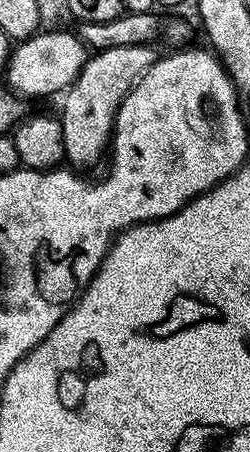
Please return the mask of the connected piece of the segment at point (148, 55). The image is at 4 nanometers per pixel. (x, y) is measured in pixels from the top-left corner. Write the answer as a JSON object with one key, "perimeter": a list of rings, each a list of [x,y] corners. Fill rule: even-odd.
{"perimeter":[[[135,44],[93,51],[78,78],[63,93],[64,105],[58,109],[58,115],[64,139],[64,155],[73,169],[92,168],[103,156],[105,159],[116,125],[116,112],[126,94],[147,74],[150,66],[156,64],[158,52],[154,49],[147,44]]]}

